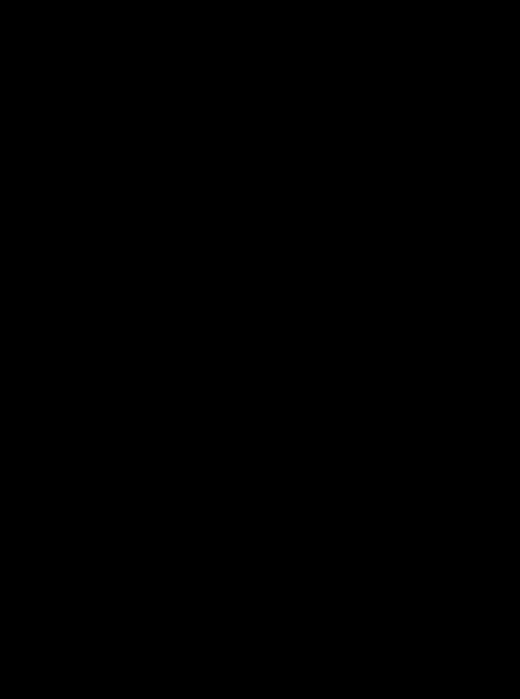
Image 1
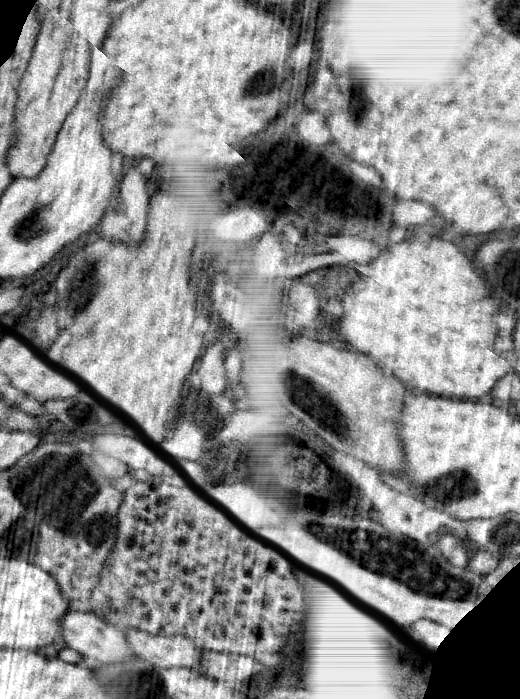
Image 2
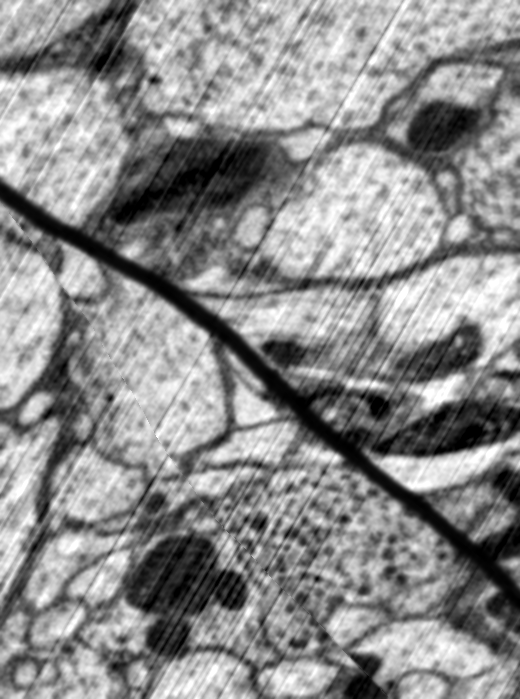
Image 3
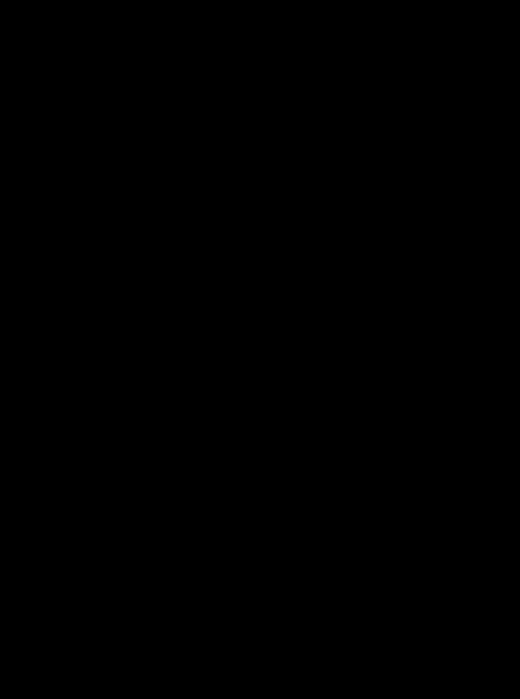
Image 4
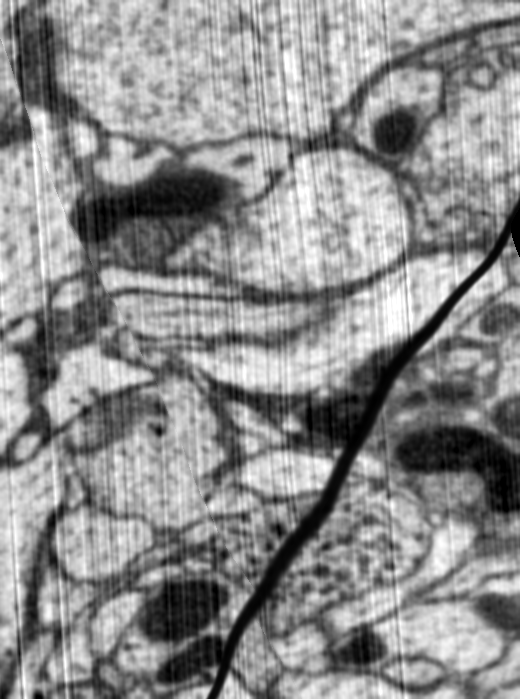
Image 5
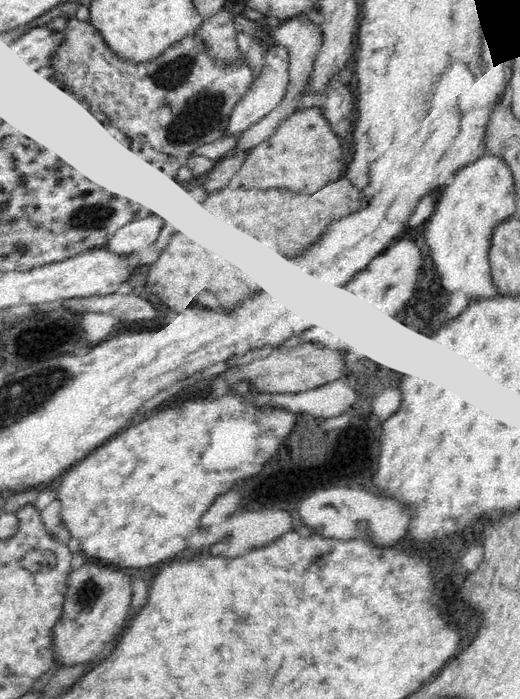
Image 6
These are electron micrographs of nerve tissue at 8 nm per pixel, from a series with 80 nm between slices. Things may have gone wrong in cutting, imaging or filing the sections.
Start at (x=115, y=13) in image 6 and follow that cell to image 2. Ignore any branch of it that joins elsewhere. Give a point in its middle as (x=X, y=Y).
(x=8, y=602)

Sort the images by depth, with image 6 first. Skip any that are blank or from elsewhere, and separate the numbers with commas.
6, 5, 3, 2

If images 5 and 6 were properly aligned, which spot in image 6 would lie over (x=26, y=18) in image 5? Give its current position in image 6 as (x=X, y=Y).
(x=454, y=641)

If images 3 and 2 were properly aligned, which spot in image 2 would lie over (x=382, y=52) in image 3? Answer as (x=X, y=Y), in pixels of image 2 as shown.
(x=509, y=182)

